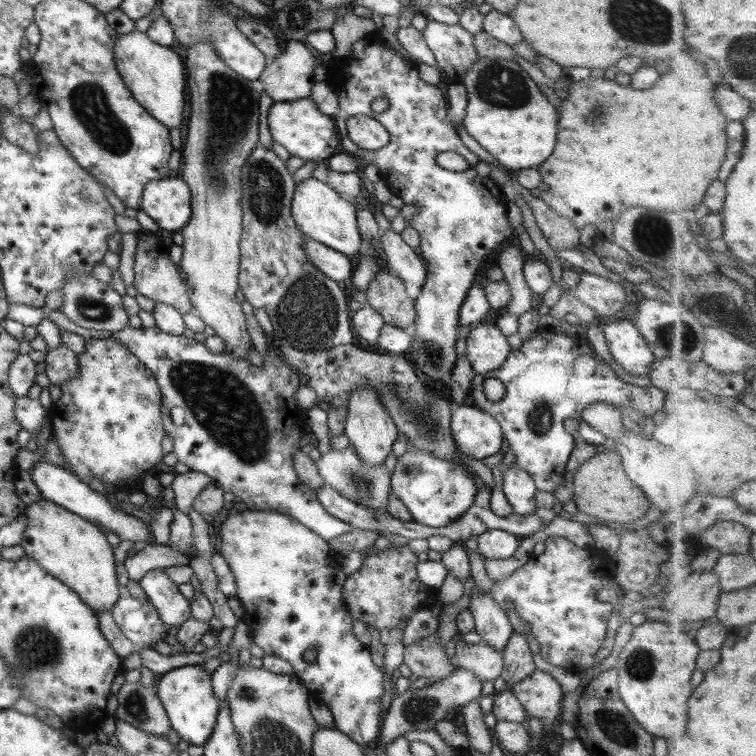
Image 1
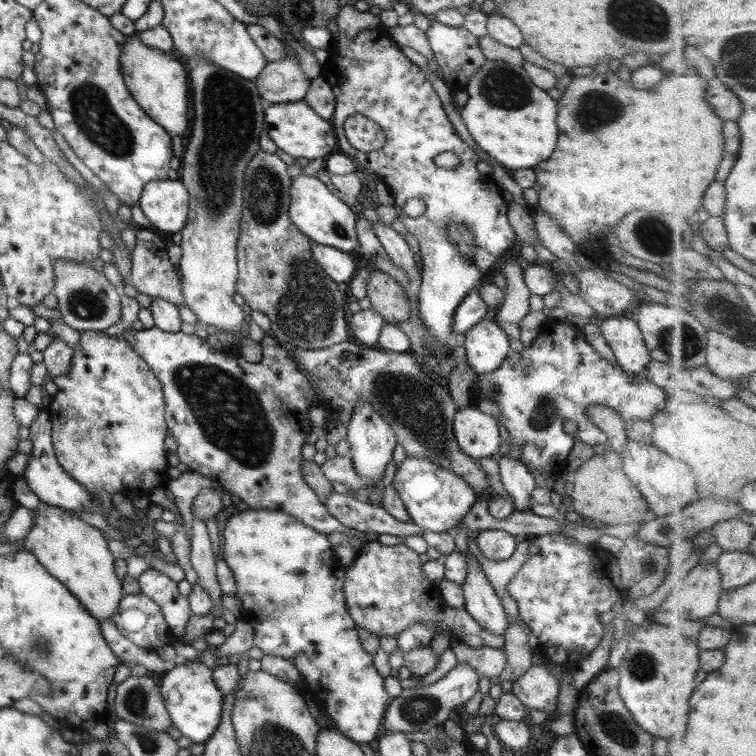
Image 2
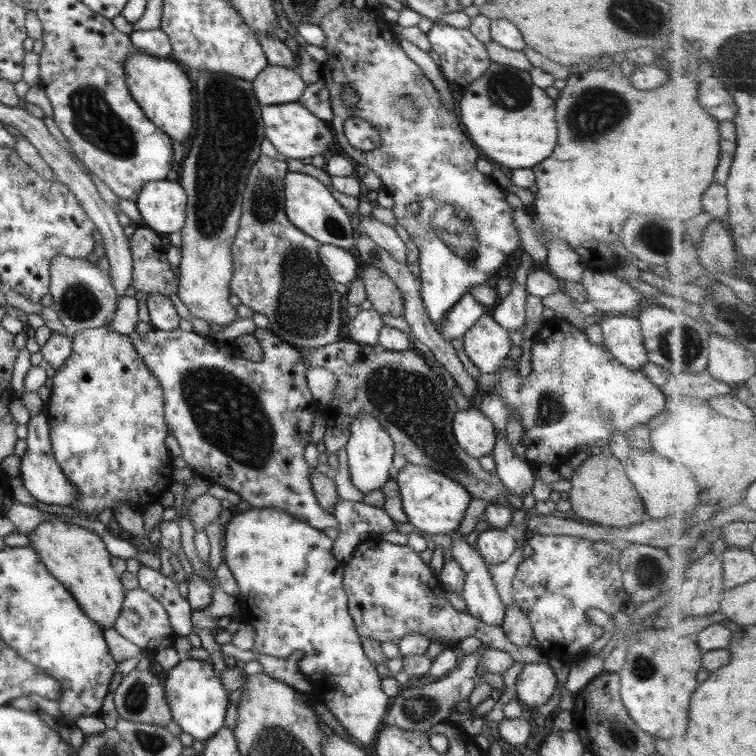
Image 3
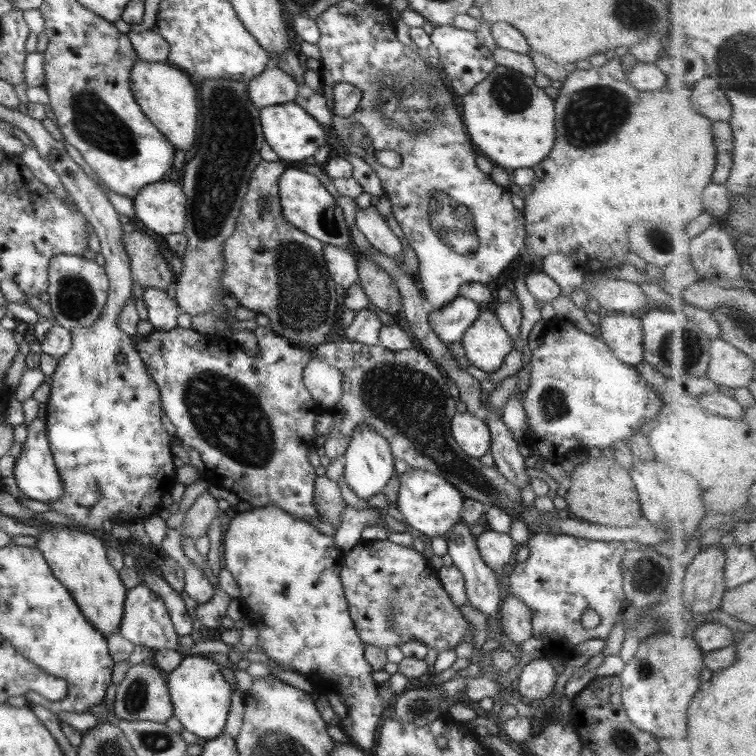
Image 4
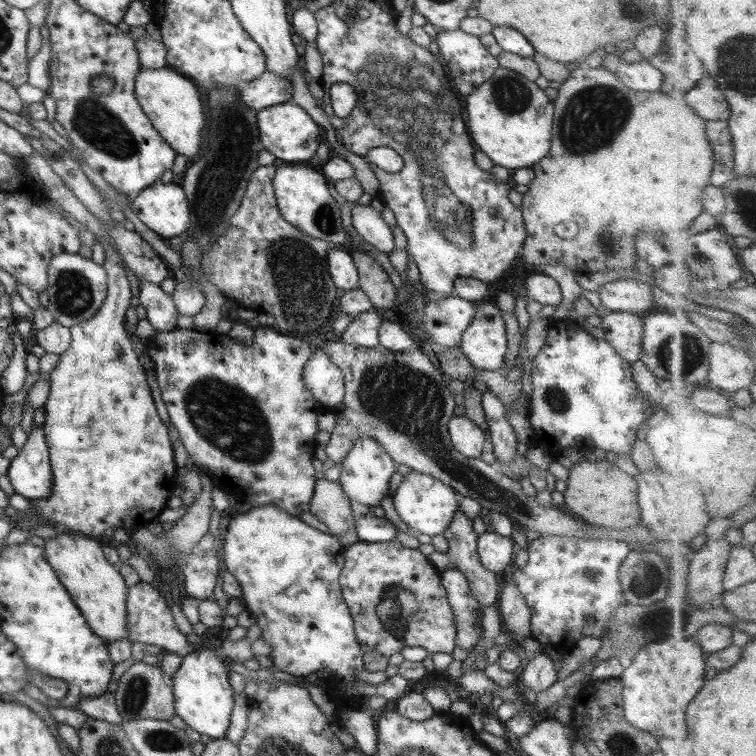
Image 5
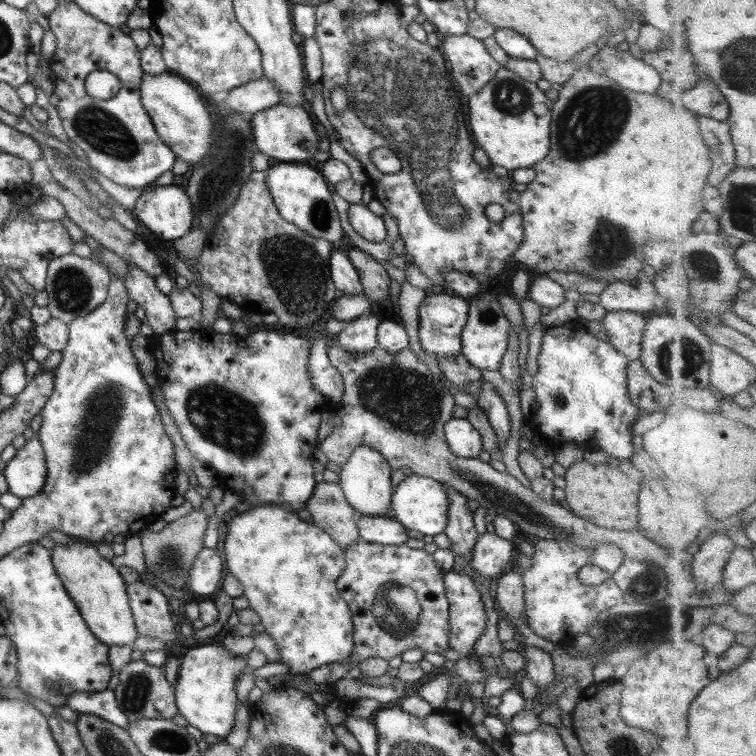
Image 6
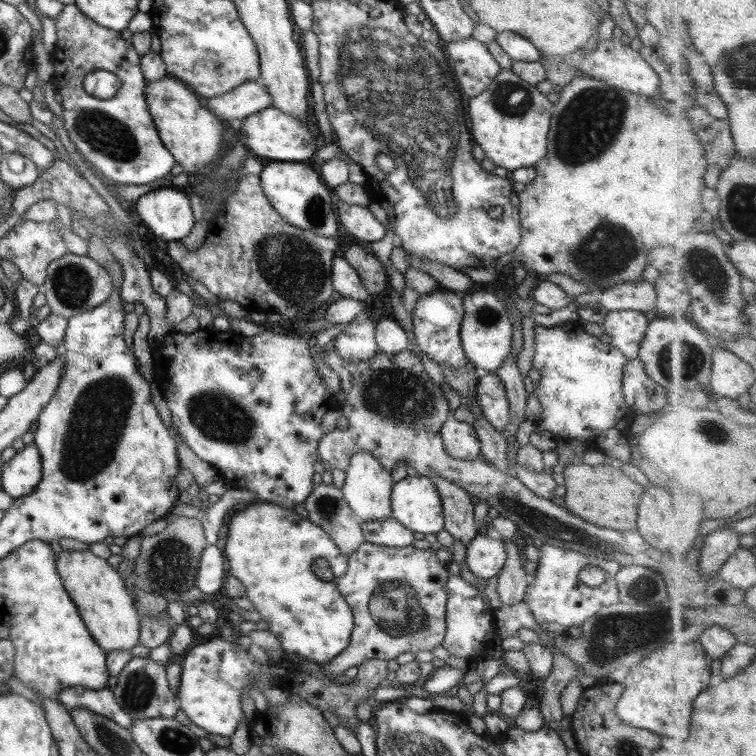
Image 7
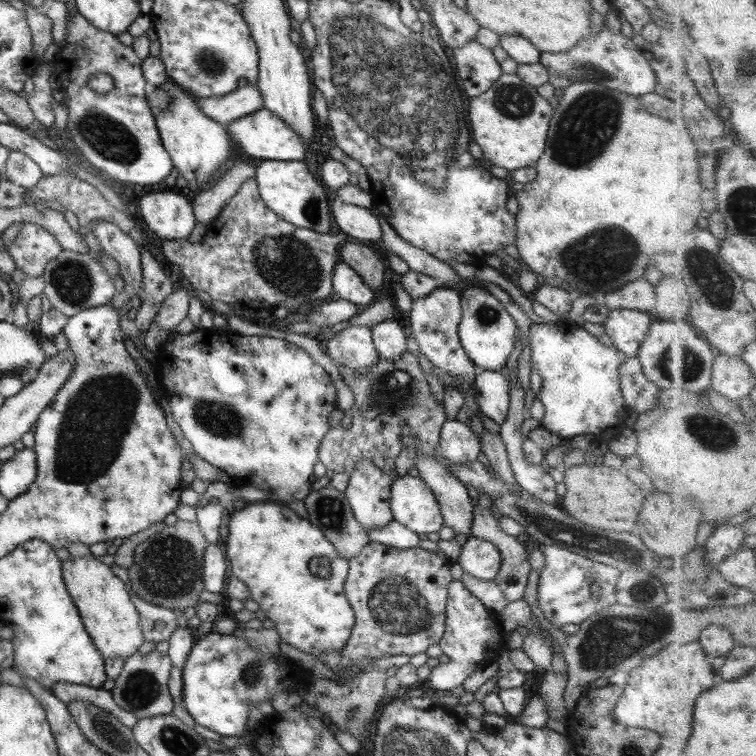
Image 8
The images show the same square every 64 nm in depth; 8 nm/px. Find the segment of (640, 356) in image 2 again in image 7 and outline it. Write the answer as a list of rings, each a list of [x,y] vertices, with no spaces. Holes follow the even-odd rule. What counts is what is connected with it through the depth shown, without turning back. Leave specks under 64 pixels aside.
[[[634,310],[608,311],[600,325],[611,338],[611,346],[631,360],[638,355],[650,316]]]

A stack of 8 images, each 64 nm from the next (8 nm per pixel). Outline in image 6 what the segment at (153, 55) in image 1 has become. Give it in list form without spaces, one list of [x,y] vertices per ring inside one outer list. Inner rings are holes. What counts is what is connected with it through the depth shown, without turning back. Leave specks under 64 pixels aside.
[[[144,74],[139,87],[140,101],[154,126],[155,133],[163,144],[174,154],[176,160],[182,160],[190,166],[189,170],[208,155],[213,143],[213,122],[209,118],[207,100],[202,97],[189,82],[177,75]]]

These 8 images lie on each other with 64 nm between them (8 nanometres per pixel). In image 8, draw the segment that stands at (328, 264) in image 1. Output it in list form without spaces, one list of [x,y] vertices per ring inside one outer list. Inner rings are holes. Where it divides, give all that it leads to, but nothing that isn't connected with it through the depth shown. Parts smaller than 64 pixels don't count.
[[[339,261],[332,272],[332,289],[340,299],[347,300],[355,306],[367,304],[373,300],[373,290],[361,280],[361,277]]]

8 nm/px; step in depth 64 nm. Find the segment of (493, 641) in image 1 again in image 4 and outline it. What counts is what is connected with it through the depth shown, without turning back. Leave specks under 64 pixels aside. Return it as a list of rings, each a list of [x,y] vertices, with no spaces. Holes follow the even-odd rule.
[[[462,519],[456,520],[452,527],[449,527],[441,537],[447,543],[446,556],[449,556],[452,565],[462,574],[468,604],[487,615],[496,618],[497,607],[500,606],[501,592],[498,589],[496,574],[482,561],[476,549],[476,537],[471,535],[470,528],[463,523]]]

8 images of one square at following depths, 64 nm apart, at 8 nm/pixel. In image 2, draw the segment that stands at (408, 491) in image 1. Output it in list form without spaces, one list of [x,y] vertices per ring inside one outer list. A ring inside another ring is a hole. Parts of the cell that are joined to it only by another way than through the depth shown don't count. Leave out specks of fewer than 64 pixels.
[[[407,456],[396,467],[391,486],[400,496],[410,521],[421,530],[450,533],[458,526],[458,522],[469,512],[477,499],[474,490],[463,483],[455,473],[439,468],[430,460],[419,460],[414,456]]]

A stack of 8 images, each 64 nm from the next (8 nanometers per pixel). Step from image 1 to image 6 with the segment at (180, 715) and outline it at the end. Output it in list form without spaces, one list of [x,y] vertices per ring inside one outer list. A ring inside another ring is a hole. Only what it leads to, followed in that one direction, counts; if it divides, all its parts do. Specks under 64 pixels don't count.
[[[222,643],[191,646],[178,658],[180,665],[174,683],[176,712],[183,716],[187,724],[200,730],[203,735],[213,734],[224,738],[233,728],[235,706],[237,706],[235,680],[243,668],[249,668],[246,660],[233,655],[223,647]]]

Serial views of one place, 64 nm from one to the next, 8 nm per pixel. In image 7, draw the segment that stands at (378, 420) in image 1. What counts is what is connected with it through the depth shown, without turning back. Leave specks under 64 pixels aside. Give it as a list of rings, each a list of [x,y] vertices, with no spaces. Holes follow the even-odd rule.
[[[368,452],[354,454],[345,470],[345,480],[341,488],[344,501],[359,516],[362,522],[385,520],[391,517],[390,492],[393,486],[390,474]]]

